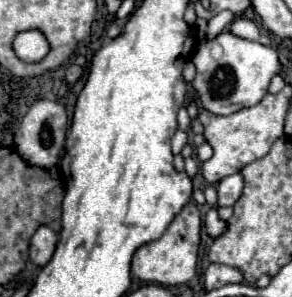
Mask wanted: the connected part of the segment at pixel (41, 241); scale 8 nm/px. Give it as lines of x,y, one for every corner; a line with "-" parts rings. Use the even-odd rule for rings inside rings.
41,226
31,238
29,246
31,262
35,266
45,266
51,260
51,254
55,252
55,244
57,244
57,234
49,226

